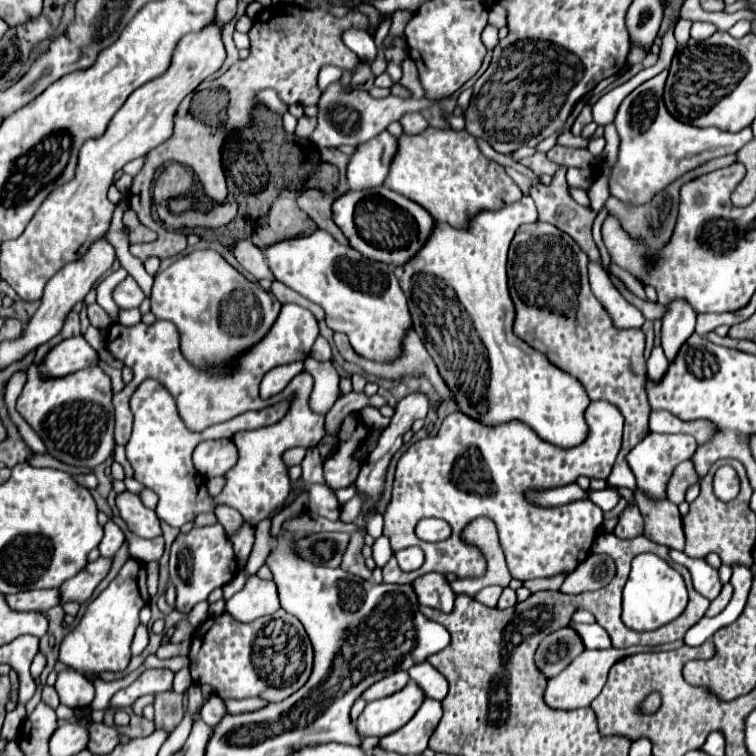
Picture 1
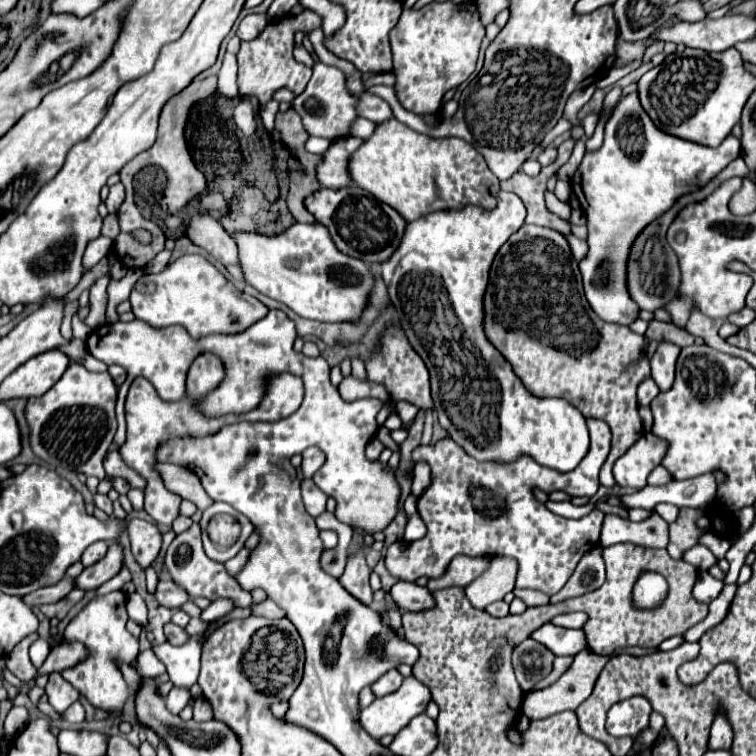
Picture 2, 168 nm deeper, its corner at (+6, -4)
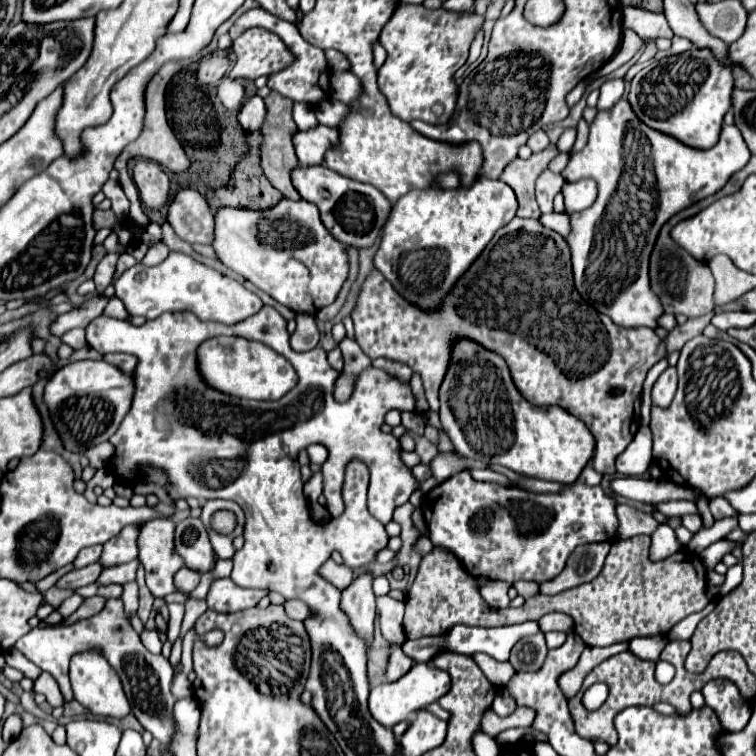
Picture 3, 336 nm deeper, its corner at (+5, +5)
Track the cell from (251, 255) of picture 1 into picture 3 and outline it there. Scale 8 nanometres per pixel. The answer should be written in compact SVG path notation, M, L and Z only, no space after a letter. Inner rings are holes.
M181 189L171 199L167 221L187 243L213 243L215 217L207 199L195 189Z

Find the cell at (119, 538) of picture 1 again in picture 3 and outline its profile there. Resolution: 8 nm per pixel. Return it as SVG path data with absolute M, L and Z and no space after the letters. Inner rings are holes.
M93 545L93 547L81 549L79 555L77 555L77 559L73 561L73 565L75 565L75 569L79 569L79 567L95 563L99 557L101 557L101 545Z

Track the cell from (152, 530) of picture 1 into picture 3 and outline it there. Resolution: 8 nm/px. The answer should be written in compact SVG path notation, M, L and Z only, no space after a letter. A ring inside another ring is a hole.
M151 519L139 525L139 561L145 567L145 581L155 597L165 597L175 591L173 575L183 567L183 561L173 551L171 519Z

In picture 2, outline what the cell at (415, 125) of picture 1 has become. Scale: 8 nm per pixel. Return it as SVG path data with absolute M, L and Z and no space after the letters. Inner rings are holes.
M362 92L362 94L358 94L356 98L358 98L358 106L356 106L358 110L356 110L356 112L358 112L362 118L372 120L374 124L392 118L390 106L388 106L382 98L378 98L378 96L374 96L374 94L368 94L368 92Z

